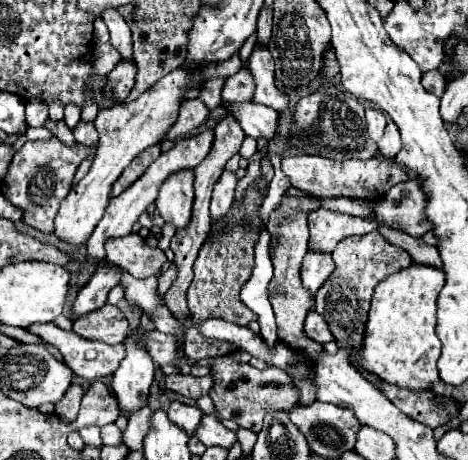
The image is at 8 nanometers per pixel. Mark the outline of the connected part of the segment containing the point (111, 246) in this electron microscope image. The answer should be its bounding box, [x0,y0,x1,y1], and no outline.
[104,233,166,277]

